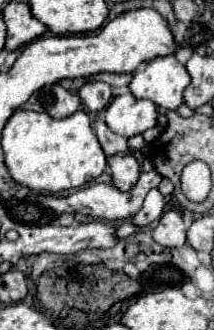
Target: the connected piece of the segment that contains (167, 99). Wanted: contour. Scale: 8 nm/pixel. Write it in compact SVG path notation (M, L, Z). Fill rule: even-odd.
M173 55L157 57L135 69L129 89L139 99L151 99L163 109L177 109L183 103L183 89L191 77Z

